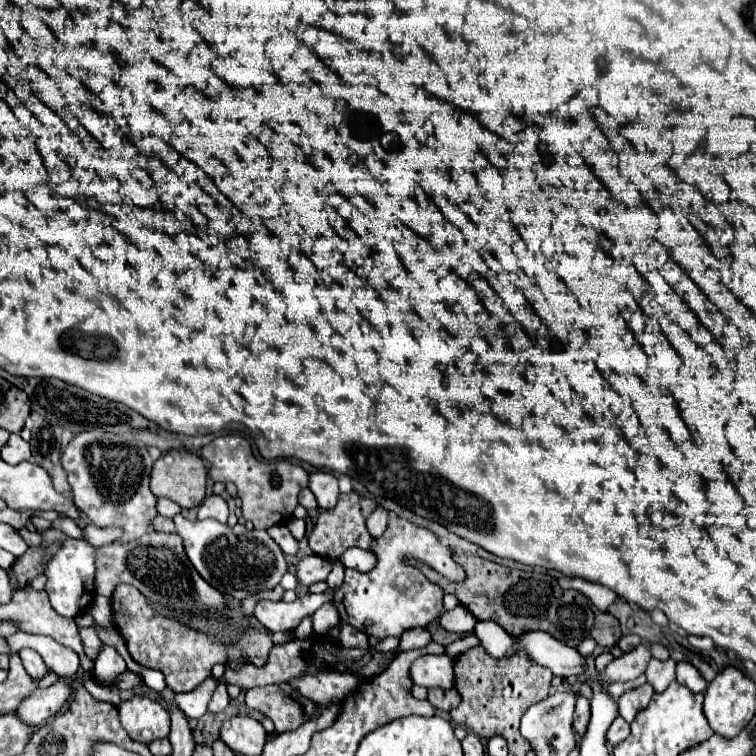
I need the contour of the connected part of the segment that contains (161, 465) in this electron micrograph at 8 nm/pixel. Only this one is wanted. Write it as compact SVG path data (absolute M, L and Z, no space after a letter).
M180 450L158 458L150 476L150 490L158 498L170 498L180 508L198 506L206 494L206 466L202 458Z

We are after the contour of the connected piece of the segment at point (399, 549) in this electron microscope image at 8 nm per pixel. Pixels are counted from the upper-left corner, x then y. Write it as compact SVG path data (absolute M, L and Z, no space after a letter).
M392 518L388 522L386 532L376 538L374 554L378 556L378 564L368 574L345 569L344 584L334 592L332 602L340 608L342 622L380 640L386 636L402 636L402 632L416 626L428 626L442 614L444 590L438 584L432 584L416 566L410 564L410 560L428 564L448 580L462 582L466 578L462 566L452 560L450 548L442 546L436 534L418 528L404 518Z

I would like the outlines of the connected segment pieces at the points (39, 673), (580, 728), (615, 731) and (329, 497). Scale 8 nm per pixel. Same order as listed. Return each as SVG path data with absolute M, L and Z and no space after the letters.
M22 648L20 652L20 658L22 658L22 664L26 668L26 672L32 676L32 678L44 678L50 668L44 664L42 656L36 652L36 650L30 650L30 648Z
M578 696L576 712L574 712L574 730L576 730L578 736L586 734L588 720L590 720L590 702L584 696Z
M618 716L618 718L612 722L612 726L608 728L606 740L608 740L610 746L618 746L618 744L624 742L628 736L630 736L630 724L628 724L622 716Z
M314 472L310 474L310 490L314 492L322 510L330 510L336 506L340 490L338 480L328 472Z

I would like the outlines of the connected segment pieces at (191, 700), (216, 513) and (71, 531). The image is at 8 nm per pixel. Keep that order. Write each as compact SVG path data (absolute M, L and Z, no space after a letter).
M208 678L206 682L202 682L198 688L194 688L192 692L186 692L186 694L176 694L174 702L176 706L188 716L188 718L200 718L206 714L208 710L208 702L212 698L212 692L216 690L218 686L218 680L216 678Z
M206 496L198 508L198 518L214 518L220 522L228 520L228 506L222 496Z
M64 517L58 518L52 522L52 528L64 532L66 536L74 539L84 539L82 530L78 528L78 524L72 520L72 518Z

